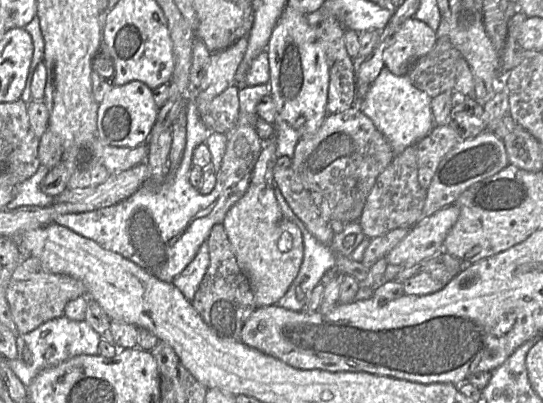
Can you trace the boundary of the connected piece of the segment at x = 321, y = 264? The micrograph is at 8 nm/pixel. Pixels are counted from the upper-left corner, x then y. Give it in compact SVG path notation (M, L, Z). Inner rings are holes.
M275 185L274 193L279 204L279 207L289 221L294 223L301 231L302 238L303 238L303 246L304 246L304 255L303 260L298 271L298 274L290 287L288 288L287 292L284 296L276 303L276 305L283 307L288 310L292 311L300 311L304 310L309 302L313 289L320 284L321 278L325 272L330 269L335 269L336 266L336 255L342 254L344 256L349 257L352 252L356 249L350 249L350 247L346 247L343 244L343 240L350 235L355 235L356 242L362 242L366 236L361 230L358 221L347 222L345 224L344 230L340 233L336 233L333 237L333 240L330 245L325 245L318 241L306 228L304 223L297 217L297 215L293 212L291 207L289 206L288 202L284 198L280 189Z

